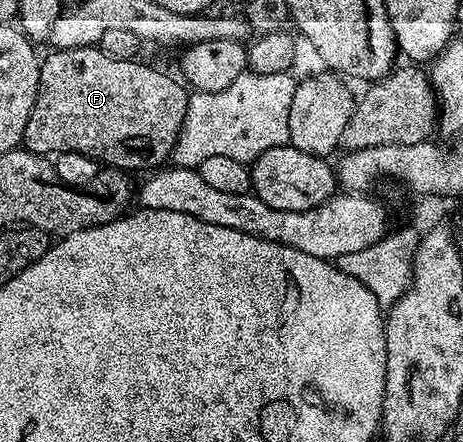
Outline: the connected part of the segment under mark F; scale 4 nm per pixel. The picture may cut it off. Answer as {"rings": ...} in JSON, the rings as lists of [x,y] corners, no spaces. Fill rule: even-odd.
{"rings":[[[99,45],[53,49],[51,53],[40,64],[40,87],[30,120],[26,120],[23,149],[45,156],[81,154],[84,158],[104,162],[100,164],[105,167],[125,172],[151,171],[163,167],[171,159],[186,120],[190,97],[183,81],[175,82],[170,75],[147,66],[144,60],[110,60],[100,51]]]}

